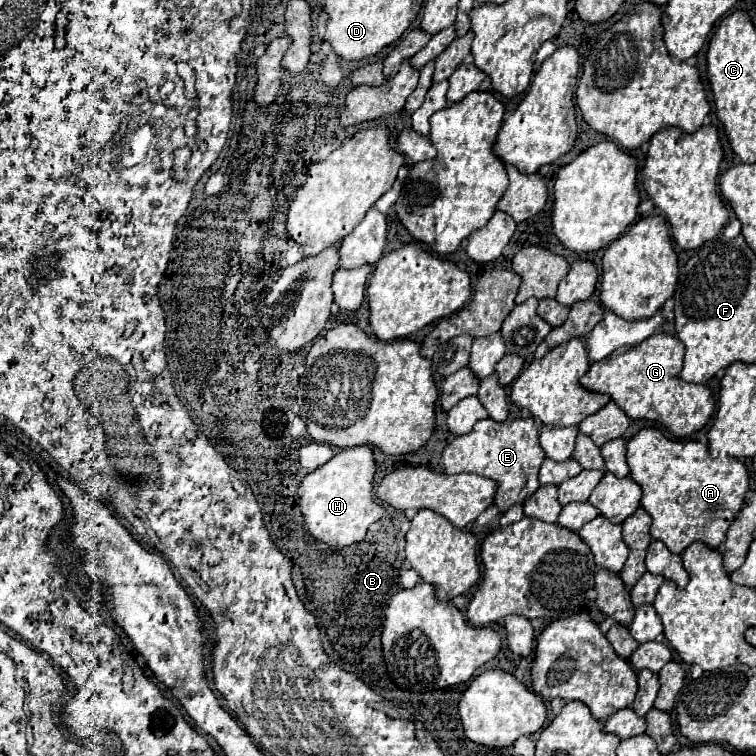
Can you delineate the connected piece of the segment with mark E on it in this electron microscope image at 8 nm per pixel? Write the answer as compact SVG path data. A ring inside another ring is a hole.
M532 416L518 418L508 422L496 422L492 418L484 418L476 422L472 432L464 436L456 436L446 450L442 452L442 466L446 474L474 472L486 478L496 480L498 492L494 504L506 512L514 504L524 504L538 488L538 470L544 460L544 450L538 440L538 424Z

